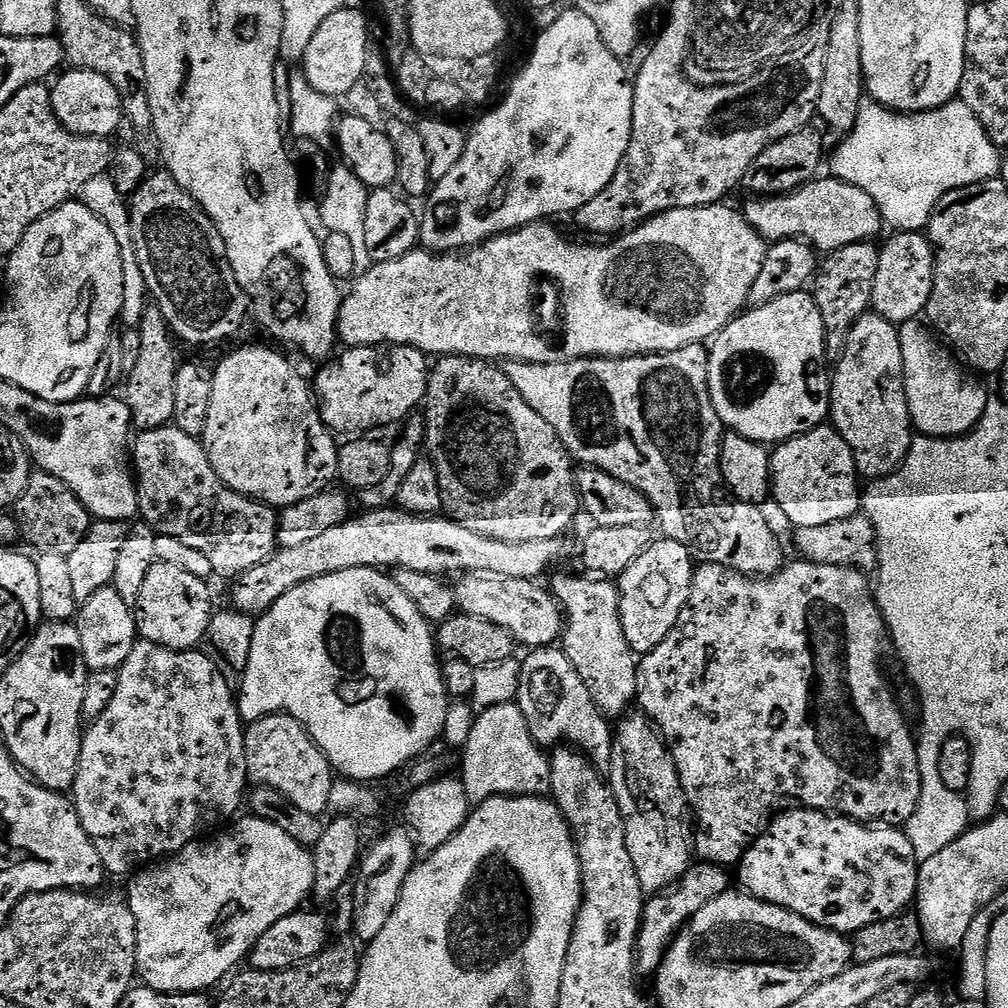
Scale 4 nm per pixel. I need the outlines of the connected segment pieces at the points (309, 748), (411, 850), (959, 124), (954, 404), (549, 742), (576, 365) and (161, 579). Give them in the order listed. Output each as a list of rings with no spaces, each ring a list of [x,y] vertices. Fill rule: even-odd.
[[[277,714],[251,721],[244,733],[244,753],[248,778],[253,785],[281,792],[291,804],[307,812],[327,809],[334,769],[324,751],[309,736],[308,729],[294,717]]]
[[[396,828],[393,832],[378,837],[373,842],[372,849],[369,852],[367,849],[359,861],[358,871],[354,876],[356,909],[351,909],[350,915],[354,932],[357,932],[364,942],[370,942],[374,938],[378,938],[378,934],[382,934],[386,922],[390,922],[390,914],[394,914],[394,910],[398,906],[404,884],[408,881],[408,875],[411,874],[417,863],[417,845],[414,843],[413,837],[408,832],[407,834],[402,829]]]
[[[959,98],[941,108],[929,112],[893,112],[875,102],[861,107],[856,124],[843,137],[832,156],[831,175],[845,180],[850,186],[858,186],[874,198],[880,211],[880,219],[896,232],[924,232],[937,202],[946,194],[983,180],[991,180],[1000,168],[1001,149],[993,144],[982,122],[974,118],[974,110]]]
[[[919,319],[907,320],[899,325],[899,329],[904,385],[913,429],[933,438],[967,436],[984,416],[990,393],[978,381],[967,376],[965,365],[941,343],[927,323]]]
[[[559,647],[538,648],[527,653],[520,665],[520,685],[515,703],[519,704],[528,729],[541,749],[571,746],[584,753],[597,768],[604,770],[612,762],[614,732],[604,713],[596,708],[590,690],[582,682],[578,670]]]
[[[691,344],[673,352],[649,352],[639,356],[560,358],[557,364],[547,364],[547,362],[531,364],[525,360],[509,360],[503,365],[503,369],[506,378],[510,378],[510,382],[514,382],[521,398],[530,406],[534,406],[534,410],[538,410],[538,414],[542,414],[542,418],[546,418],[546,422],[550,422],[550,426],[554,426],[556,436],[568,448],[571,457],[579,463],[581,460],[581,465],[589,468],[601,468],[606,474],[618,478],[618,482],[628,484],[634,490],[641,492],[651,502],[653,509],[658,513],[658,524],[660,520],[661,526],[668,531],[665,532],[667,539],[682,542],[682,546],[686,546],[694,553],[697,561],[726,566],[730,570],[741,572],[744,576],[770,578],[786,563],[784,548],[780,545],[780,540],[776,537],[771,522],[764,517],[765,509],[755,504],[748,504],[744,500],[737,500],[728,485],[724,483],[724,475],[720,472],[720,446],[726,435],[726,429],[718,418],[718,414],[714,410],[714,402],[710,398],[708,353],[709,349],[704,344]]]
[[[157,562],[146,574],[146,583],[142,586],[142,594],[138,605],[138,619],[136,630],[140,640],[149,640],[163,648],[169,648],[175,652],[191,652],[201,647],[200,643],[209,635],[214,608],[212,608],[212,592],[209,581],[202,578],[194,578],[187,570],[178,566],[170,566],[170,562]]]

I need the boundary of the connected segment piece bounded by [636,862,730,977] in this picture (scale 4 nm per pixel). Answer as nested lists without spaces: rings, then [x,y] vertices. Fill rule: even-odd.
[[[697,863],[689,867],[688,873],[671,890],[656,894],[645,903],[644,920],[640,924],[640,942],[636,945],[636,970],[641,977],[651,977],[660,969],[660,963],[668,953],[668,947],[677,932],[688,923],[706,902],[718,898],[729,891],[728,876],[723,867],[715,864]],[[697,867],[697,868],[696,868]]]

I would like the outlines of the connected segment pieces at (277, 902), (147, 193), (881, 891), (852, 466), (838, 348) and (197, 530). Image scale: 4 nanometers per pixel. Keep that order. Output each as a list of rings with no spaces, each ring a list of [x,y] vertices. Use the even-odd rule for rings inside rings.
[[[249,815],[247,819],[237,819],[231,825],[231,827],[233,826],[232,832],[226,833],[225,836],[216,836],[213,840],[208,840],[209,838],[194,840],[186,845],[181,852],[153,863],[151,866],[137,871],[131,877],[130,883],[132,885],[129,886],[128,892],[126,891],[126,899],[130,910],[134,914],[134,922],[136,923],[136,966],[139,969],[138,976],[147,987],[153,988],[154,991],[203,993],[208,990],[204,988],[214,987],[235,964],[240,964],[243,960],[245,963],[246,957],[258,942],[258,938],[262,938],[262,934],[266,934],[266,930],[270,930],[270,926],[274,926],[274,922],[278,922],[282,918],[286,918],[290,913],[297,911],[303,905],[300,903],[307,896],[311,897],[313,895],[316,886],[316,861],[313,853],[309,849],[302,847],[298,842],[294,842],[294,838],[290,838],[290,834],[278,830],[278,826],[274,822],[259,820],[254,815]]]
[[[167,170],[153,171],[151,175],[141,184],[139,190],[130,197],[130,211],[132,213],[132,233],[134,234],[134,246],[136,247],[136,257],[138,258],[138,266],[142,270],[142,278],[146,278],[146,286],[148,287],[148,295],[154,301],[155,307],[160,309],[164,316],[165,322],[168,323],[169,329],[177,337],[180,336],[188,344],[220,344],[223,340],[228,340],[240,327],[244,324],[244,319],[249,319],[250,305],[248,295],[242,290],[242,286],[236,281],[234,270],[228,261],[226,254],[226,242],[222,238],[222,234],[218,234],[218,230],[214,226],[214,222],[204,213],[203,208],[197,204],[196,200],[190,193],[184,191],[179,182],[170,175]]]
[[[803,806],[783,812],[739,862],[739,887],[748,895],[841,934],[855,934],[874,922],[897,916],[915,901],[920,864],[907,831],[869,826]]]
[[[821,426],[810,432],[793,436],[775,445],[772,458],[771,495],[784,511],[793,529],[806,526],[830,526],[830,522],[842,522],[842,518],[857,515],[862,508],[862,480],[856,470],[856,459],[846,442],[831,426]]]
[[[863,240],[842,246],[819,265],[818,275],[814,280],[814,295],[824,319],[826,348],[829,353],[839,354],[844,351],[844,343],[848,341],[848,335],[858,318],[862,318],[872,308],[872,291],[879,261],[880,248],[875,243]]]
[[[175,426],[140,432],[135,437],[130,456],[134,461],[136,493],[143,523],[149,524],[161,536],[179,538],[186,542],[186,546],[202,550],[202,554],[210,558],[213,573],[220,575],[221,572],[224,576],[235,578],[249,572],[255,564],[266,562],[277,551],[277,509],[261,501],[241,496],[233,488],[226,487],[214,470],[203,443],[197,437],[186,434]]]

